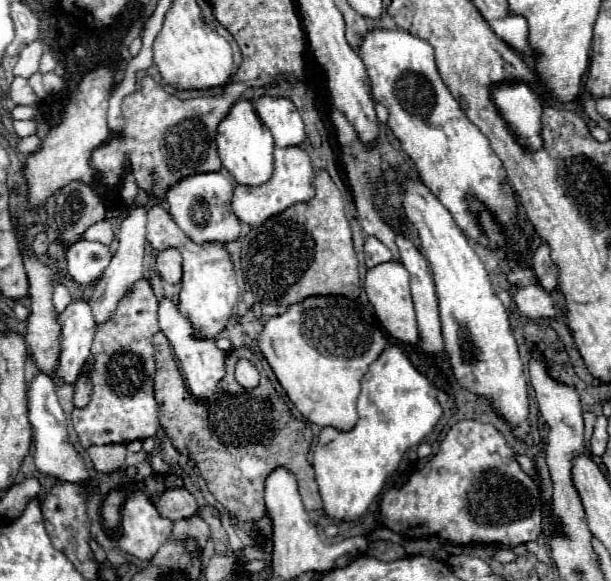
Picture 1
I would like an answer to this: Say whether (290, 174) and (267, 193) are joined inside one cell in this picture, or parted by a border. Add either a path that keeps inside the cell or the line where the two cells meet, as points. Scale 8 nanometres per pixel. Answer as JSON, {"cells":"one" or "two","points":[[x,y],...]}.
{"cells":"one","points":[[276,180]]}

